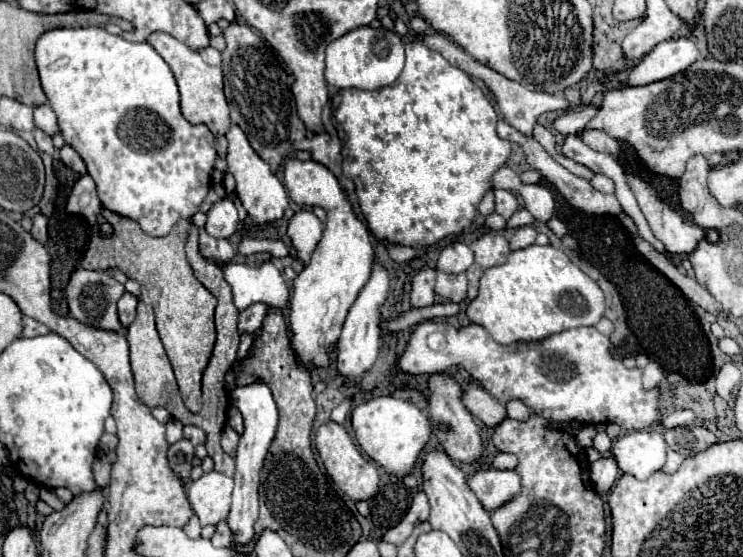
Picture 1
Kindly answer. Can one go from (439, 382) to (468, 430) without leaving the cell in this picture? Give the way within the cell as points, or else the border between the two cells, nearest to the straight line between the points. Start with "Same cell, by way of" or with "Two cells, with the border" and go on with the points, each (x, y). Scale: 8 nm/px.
Same cell, by way of (454, 406)

